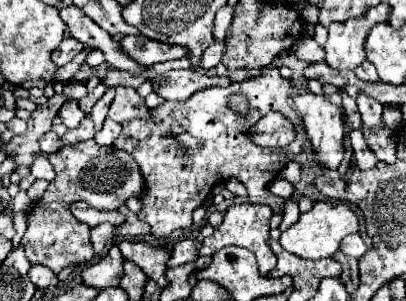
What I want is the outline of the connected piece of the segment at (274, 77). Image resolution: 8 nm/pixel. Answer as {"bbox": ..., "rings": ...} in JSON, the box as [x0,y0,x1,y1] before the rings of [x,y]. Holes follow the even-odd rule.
{"bbox":[115,71,299,237],"rings":[[[269,71],[243,83],[231,83],[229,87],[201,89],[187,101],[165,101],[151,111],[153,121],[123,123],[123,131],[117,137],[115,147],[133,155],[147,181],[149,191],[145,197],[141,197],[145,209],[139,213],[139,219],[151,227],[153,237],[169,237],[171,231],[189,227],[193,223],[191,213],[205,203],[209,191],[217,183],[231,177],[239,179],[247,187],[251,203],[269,205],[275,215],[285,211],[285,199],[269,193],[269,183],[281,171],[281,167],[269,167],[271,163],[261,157],[263,151],[267,153],[267,149],[247,141],[247,129],[267,111],[281,111],[293,121],[293,95],[297,89],[299,87],[281,77],[279,71]],[[231,93],[241,93],[247,97],[249,111],[245,115],[235,113],[229,107]]]}

